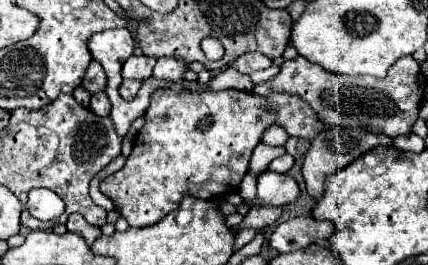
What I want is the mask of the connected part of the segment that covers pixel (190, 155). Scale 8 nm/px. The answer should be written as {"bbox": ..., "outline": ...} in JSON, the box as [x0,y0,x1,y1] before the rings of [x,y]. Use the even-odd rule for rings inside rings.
{"bbox":[99,90,327,226],"outline":[[[159,90],[151,96],[145,126],[133,140],[135,146],[127,164],[101,180],[99,188],[113,200],[117,212],[129,226],[151,226],[171,210],[177,210],[187,194],[201,200],[217,200],[219,196],[239,190],[249,170],[249,156],[261,142],[265,130],[273,124],[283,126],[289,136],[307,140],[313,140],[327,128],[303,98],[287,92],[257,96],[241,90]],[[269,108],[275,112],[269,112]]]}

